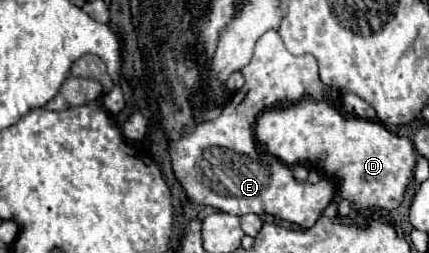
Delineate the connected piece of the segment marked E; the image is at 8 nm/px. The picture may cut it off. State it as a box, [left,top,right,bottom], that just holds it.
[169,30,335,228]

